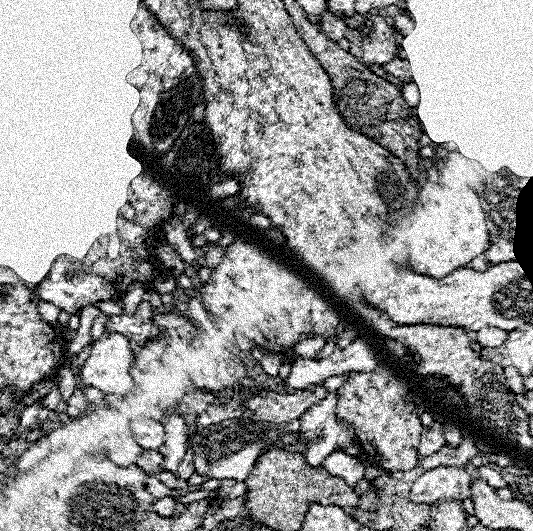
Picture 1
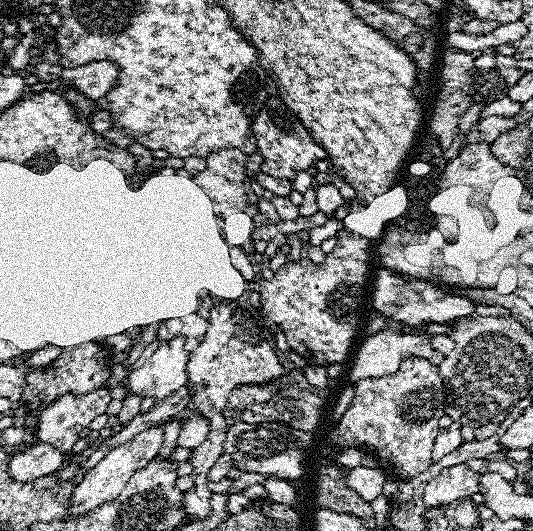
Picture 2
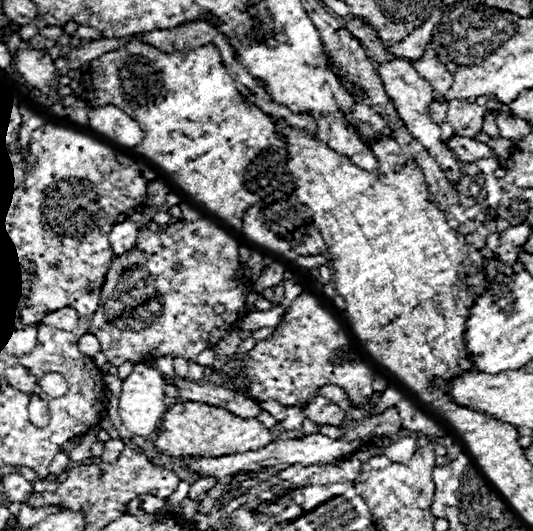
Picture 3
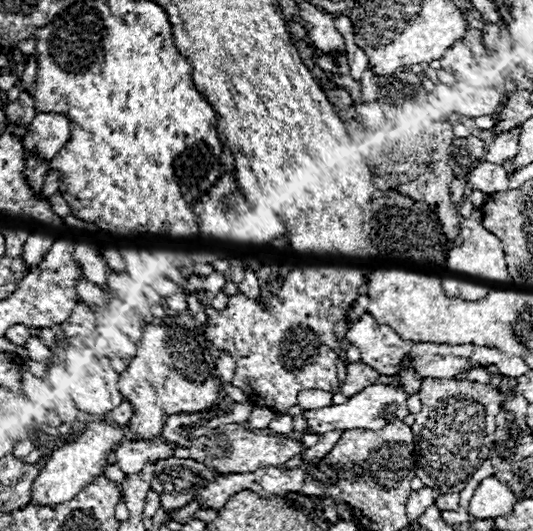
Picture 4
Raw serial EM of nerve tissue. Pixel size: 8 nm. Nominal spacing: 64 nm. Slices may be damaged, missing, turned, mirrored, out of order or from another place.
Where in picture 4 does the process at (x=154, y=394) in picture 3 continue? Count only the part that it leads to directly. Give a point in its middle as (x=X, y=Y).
(x=92, y=387)

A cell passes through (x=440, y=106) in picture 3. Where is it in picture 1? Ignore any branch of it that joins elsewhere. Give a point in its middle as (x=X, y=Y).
(x=334, y=27)

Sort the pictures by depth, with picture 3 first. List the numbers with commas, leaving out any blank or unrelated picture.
3, 1, 2, 4

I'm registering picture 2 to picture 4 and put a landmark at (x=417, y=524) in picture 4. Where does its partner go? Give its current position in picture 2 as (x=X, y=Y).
(x=445, y=460)

